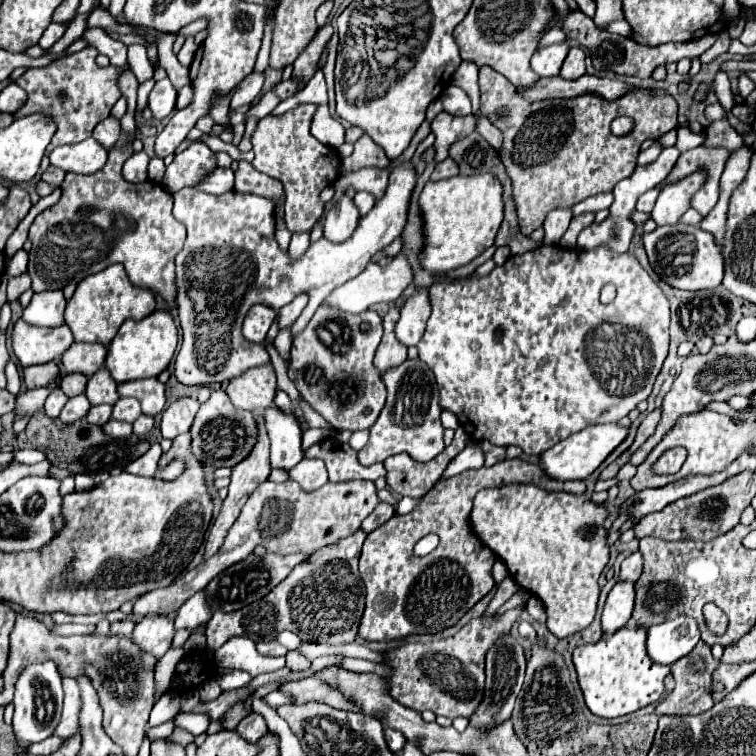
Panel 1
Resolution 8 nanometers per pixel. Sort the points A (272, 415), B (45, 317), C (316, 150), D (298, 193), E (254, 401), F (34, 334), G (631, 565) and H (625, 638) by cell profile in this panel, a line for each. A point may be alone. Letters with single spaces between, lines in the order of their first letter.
A
B
C D
E
F
G
H

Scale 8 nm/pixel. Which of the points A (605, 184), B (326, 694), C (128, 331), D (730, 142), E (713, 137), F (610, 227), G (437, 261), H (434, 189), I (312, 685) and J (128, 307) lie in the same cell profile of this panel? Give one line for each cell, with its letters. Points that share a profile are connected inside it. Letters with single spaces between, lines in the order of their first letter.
A
B I
C
D E
F
G H
J

